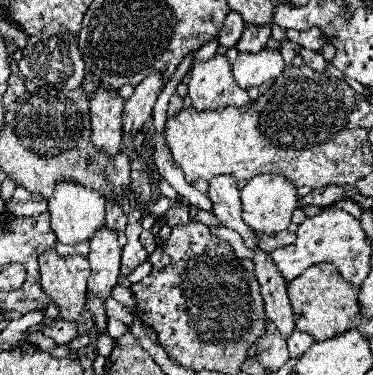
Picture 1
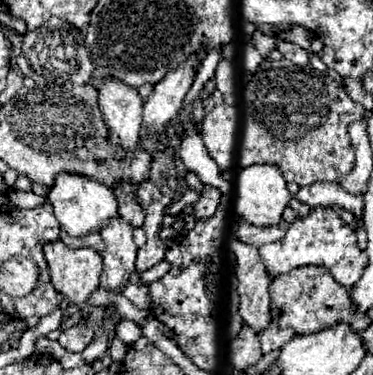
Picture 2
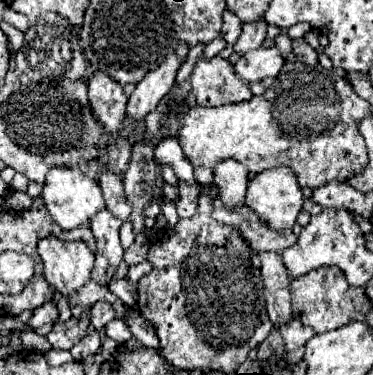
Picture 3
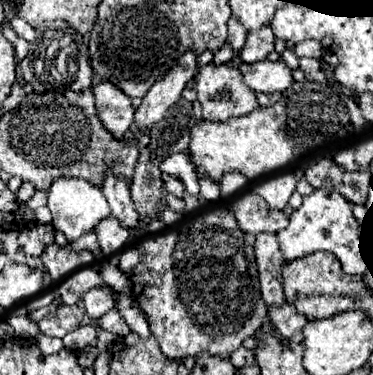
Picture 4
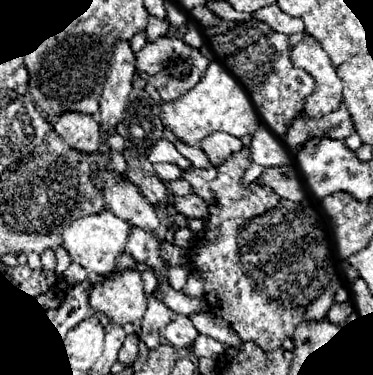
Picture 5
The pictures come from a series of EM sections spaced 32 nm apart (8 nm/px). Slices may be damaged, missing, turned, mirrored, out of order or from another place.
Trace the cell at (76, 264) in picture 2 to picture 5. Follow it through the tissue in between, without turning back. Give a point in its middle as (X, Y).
(122, 297)

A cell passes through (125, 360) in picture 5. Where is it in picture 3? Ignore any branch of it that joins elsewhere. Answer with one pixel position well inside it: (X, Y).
(47, 314)

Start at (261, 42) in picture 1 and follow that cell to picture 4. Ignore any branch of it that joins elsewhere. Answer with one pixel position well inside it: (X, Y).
(259, 46)

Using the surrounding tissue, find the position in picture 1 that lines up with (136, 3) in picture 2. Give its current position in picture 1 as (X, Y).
(122, 8)

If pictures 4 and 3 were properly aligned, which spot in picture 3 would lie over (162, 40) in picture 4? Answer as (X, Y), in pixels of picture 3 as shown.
(155, 26)

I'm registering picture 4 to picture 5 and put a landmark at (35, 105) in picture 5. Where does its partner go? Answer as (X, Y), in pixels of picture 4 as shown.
(89, 52)

